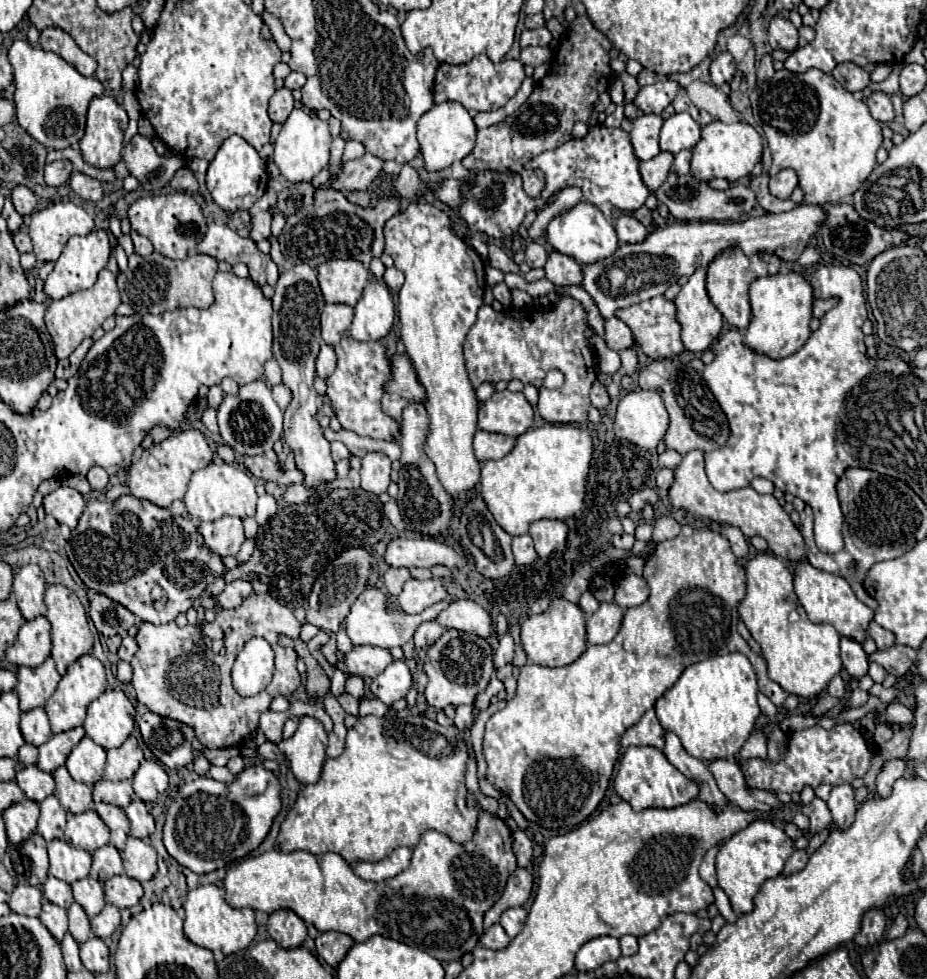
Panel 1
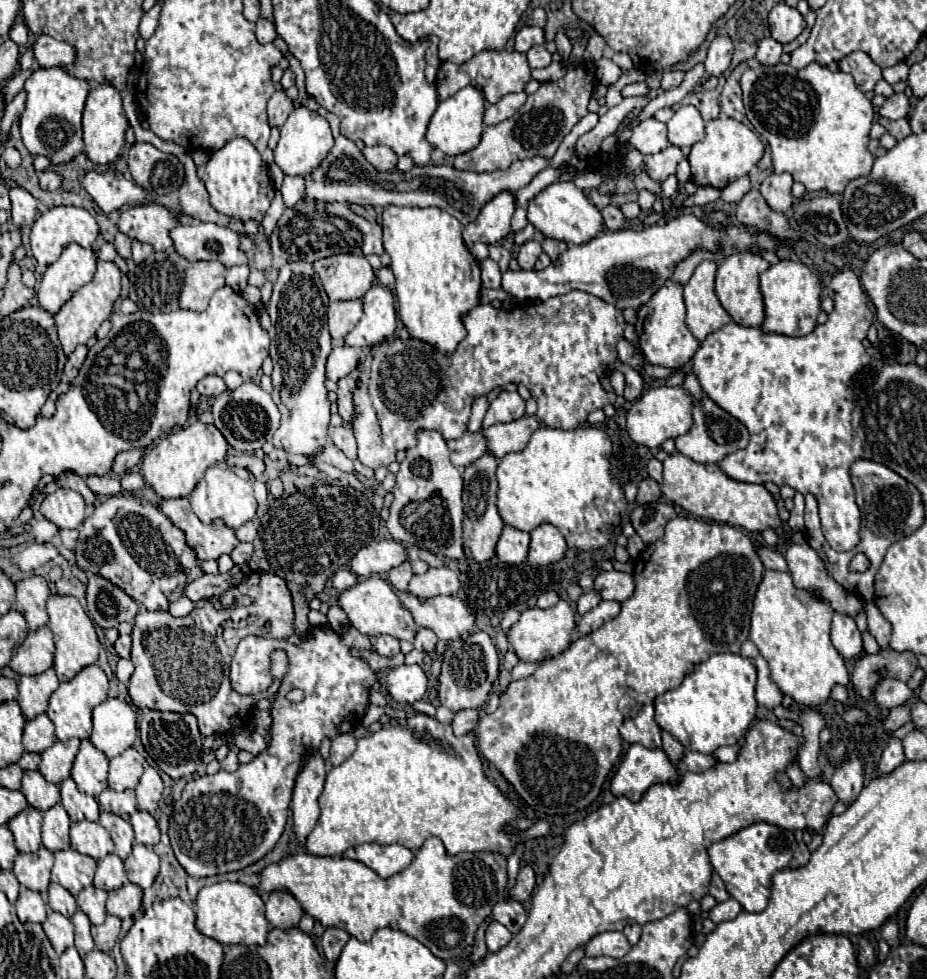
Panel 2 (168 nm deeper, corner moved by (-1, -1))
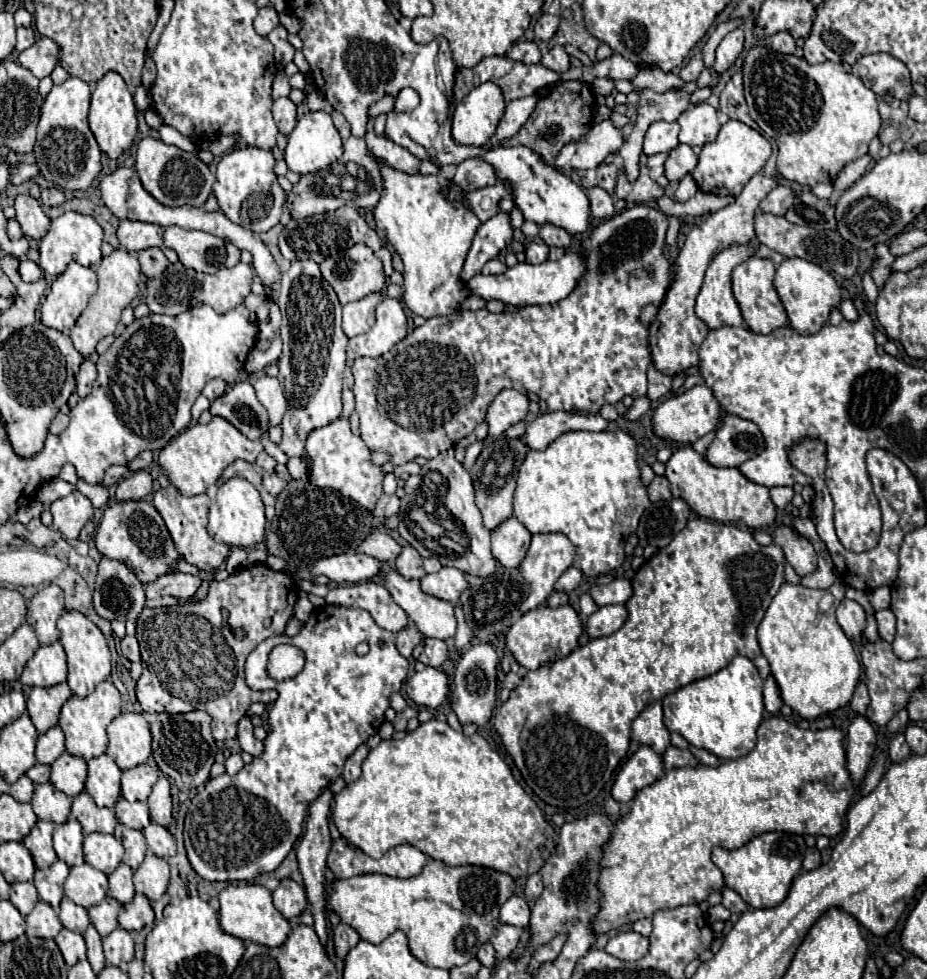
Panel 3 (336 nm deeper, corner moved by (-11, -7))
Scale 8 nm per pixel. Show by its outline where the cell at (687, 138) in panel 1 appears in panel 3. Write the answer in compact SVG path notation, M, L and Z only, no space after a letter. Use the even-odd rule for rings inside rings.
M695 103L691 105L679 119L681 125L679 141L691 147L703 147L709 141L715 141L719 133L719 119L717 109L713 109L709 103Z

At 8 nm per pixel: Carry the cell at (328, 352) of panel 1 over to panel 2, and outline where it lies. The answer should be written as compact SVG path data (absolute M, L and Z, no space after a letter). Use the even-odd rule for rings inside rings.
M335 345L327 357L327 377L331 381L337 381L343 375L349 375L357 367L357 359L359 359L359 349L347 345Z

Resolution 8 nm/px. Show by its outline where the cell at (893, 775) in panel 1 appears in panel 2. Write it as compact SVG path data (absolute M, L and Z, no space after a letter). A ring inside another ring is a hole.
M889 739L883 755L881 755L881 761L879 761L879 767L877 767L877 773L879 775L889 775L891 771L895 771L899 765L905 763L905 755L903 755L903 745L899 739Z

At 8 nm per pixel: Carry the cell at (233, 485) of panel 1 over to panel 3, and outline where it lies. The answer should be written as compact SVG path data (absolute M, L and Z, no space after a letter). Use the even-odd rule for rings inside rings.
M233 477L227 483L223 483L217 491L215 503L209 509L209 525L207 531L209 535L225 543L229 547L253 547L265 537L265 513L263 513L263 501L259 491L241 477Z

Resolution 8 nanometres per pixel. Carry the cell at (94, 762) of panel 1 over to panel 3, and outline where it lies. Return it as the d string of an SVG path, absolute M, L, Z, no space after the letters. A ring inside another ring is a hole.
M99 755L89 761L89 775L85 783L85 791L93 797L99 807L113 809L117 799L121 797L119 789L121 769L109 755Z

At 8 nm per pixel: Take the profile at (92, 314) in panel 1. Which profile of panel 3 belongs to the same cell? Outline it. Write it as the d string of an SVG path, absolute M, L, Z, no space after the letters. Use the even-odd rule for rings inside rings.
M115 249L111 255L103 257L101 265L95 269L97 275L97 291L95 295L89 299L89 307L81 313L81 317L77 319L75 327L71 329L71 341L75 343L75 349L87 357L91 353L95 353L95 345L107 337L113 335L119 319L121 319L121 311L137 297L137 285L139 285L139 277L141 277L141 265L137 261L137 255L131 255L127 249Z

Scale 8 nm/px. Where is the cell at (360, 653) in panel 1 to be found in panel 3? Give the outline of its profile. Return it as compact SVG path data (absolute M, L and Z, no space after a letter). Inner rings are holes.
M409 621L409 625L397 633L397 649L399 649L399 653L405 655L405 657L411 657L411 651L421 643L421 639L423 639L421 631L417 629L417 625L413 621Z

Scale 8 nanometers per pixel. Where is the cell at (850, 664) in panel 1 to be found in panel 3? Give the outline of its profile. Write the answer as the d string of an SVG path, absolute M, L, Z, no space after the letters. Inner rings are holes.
M843 599L837 607L837 621L849 639L853 641L861 639L861 631L865 627L865 611L857 601Z

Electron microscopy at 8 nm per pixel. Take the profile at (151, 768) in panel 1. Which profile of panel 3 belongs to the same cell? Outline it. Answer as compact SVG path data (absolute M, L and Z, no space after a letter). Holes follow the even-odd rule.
M165 775L159 777L155 783L151 795L149 795L149 809L151 809L151 819L163 827L169 827L173 821L173 805L171 805L171 791L169 791L169 781Z

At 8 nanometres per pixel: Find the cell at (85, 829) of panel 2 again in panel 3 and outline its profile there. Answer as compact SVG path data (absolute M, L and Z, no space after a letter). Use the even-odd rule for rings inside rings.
M105 833L85 835L83 851L85 851L85 861L95 869L103 871L105 875L111 875L123 859L123 845L113 835Z

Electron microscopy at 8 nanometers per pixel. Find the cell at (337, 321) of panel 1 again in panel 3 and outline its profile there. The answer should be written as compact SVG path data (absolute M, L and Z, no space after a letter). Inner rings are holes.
M371 293L343 307L343 331L347 337L361 335L373 327L375 307L381 303L381 299L383 299L381 293Z

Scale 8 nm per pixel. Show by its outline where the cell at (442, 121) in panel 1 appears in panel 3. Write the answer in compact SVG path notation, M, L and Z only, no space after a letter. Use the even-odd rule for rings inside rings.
M487 81L475 87L453 113L453 139L461 145L487 145L505 111L501 87Z

